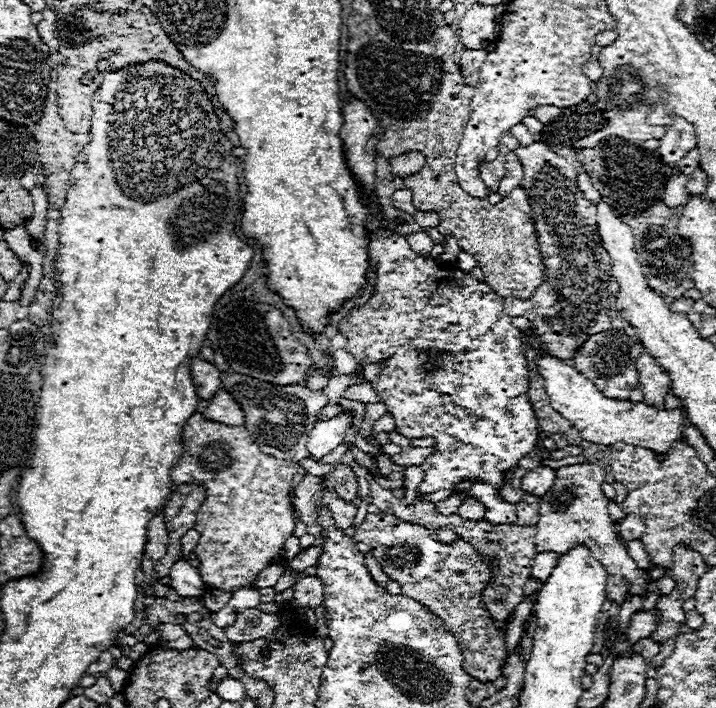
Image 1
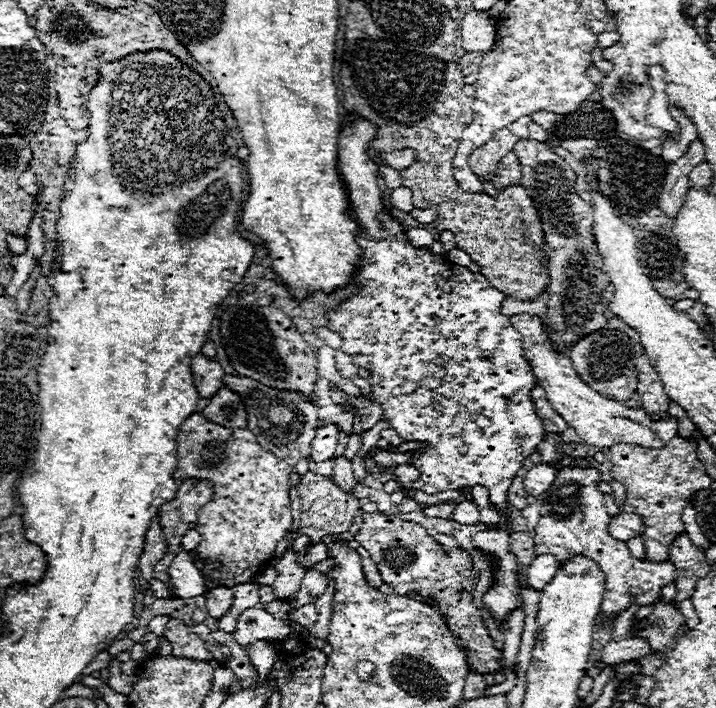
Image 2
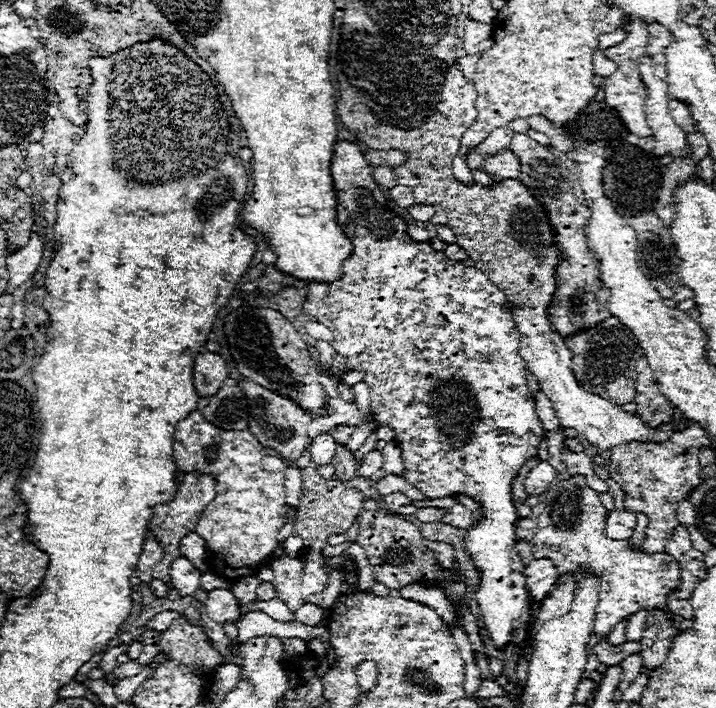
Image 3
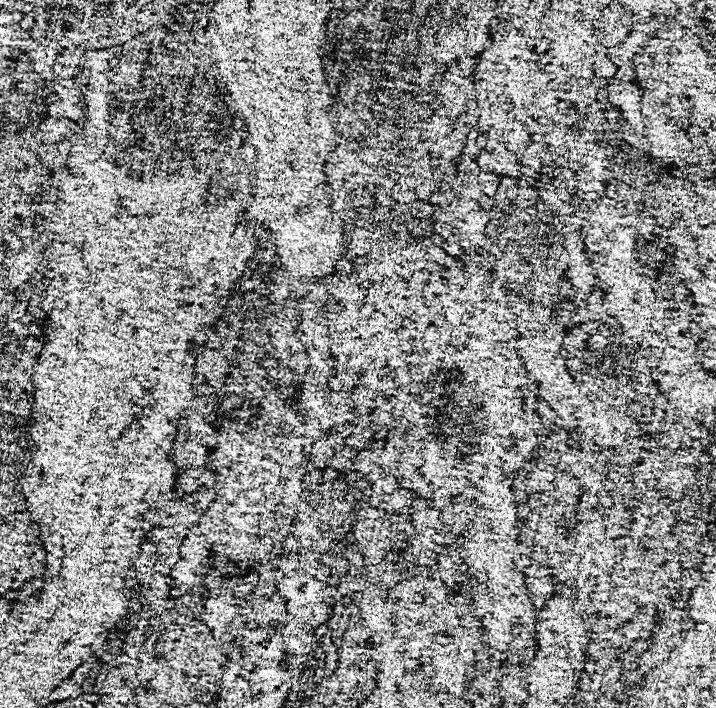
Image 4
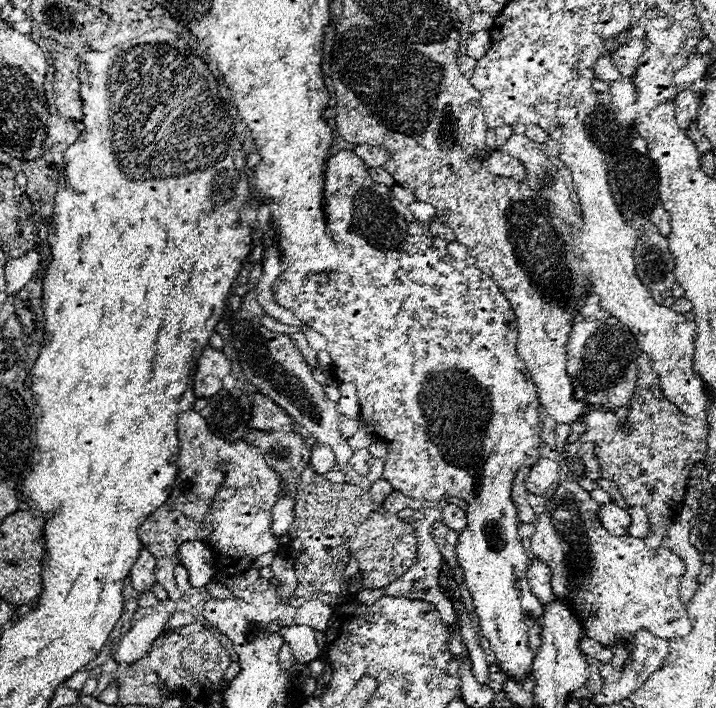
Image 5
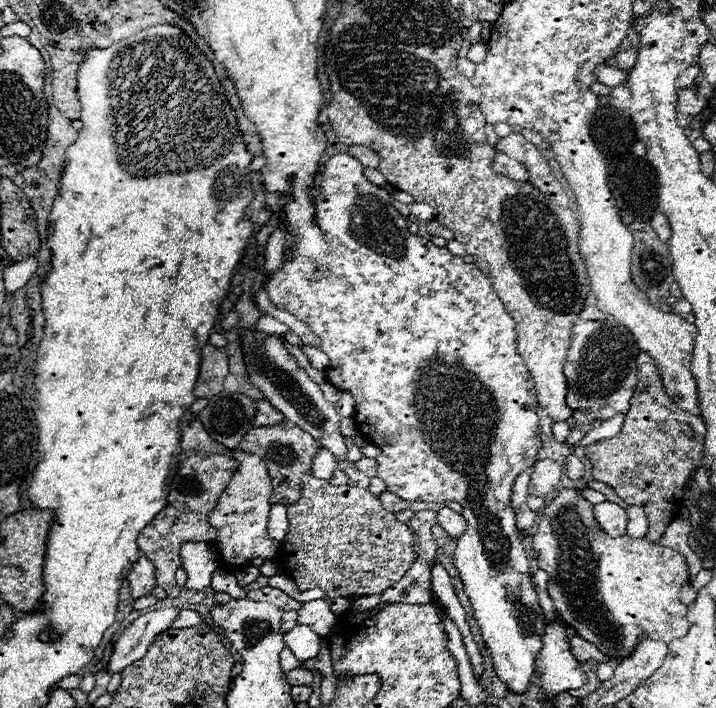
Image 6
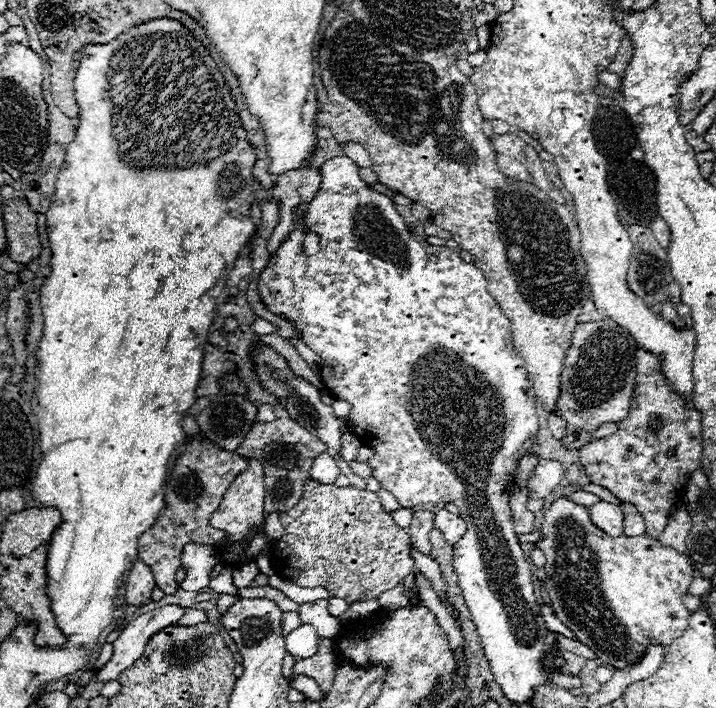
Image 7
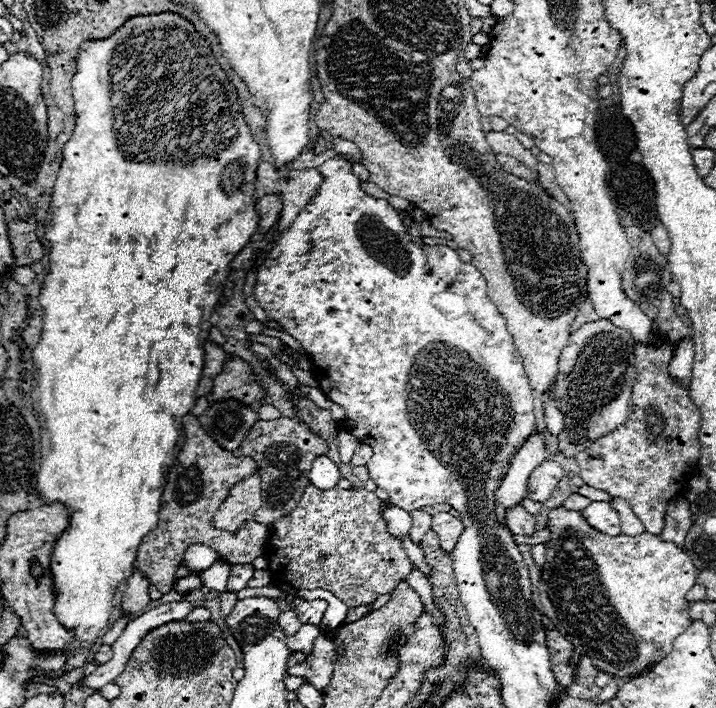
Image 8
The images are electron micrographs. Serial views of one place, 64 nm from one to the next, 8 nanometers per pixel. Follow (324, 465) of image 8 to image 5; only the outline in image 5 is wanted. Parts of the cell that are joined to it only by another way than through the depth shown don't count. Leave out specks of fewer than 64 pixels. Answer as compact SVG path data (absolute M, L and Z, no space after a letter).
M316 444L312 450L312 458L310 458L310 468L316 470L320 476L328 474L330 470L336 468L336 460L334 460L334 452L324 446L324 444Z

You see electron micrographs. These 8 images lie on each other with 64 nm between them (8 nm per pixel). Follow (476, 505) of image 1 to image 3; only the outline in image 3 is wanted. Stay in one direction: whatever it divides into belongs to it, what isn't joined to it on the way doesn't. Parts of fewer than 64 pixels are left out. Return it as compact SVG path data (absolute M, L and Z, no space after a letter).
M456 504L446 512L442 522L450 524L450 526L456 526L456 528L470 528L474 524L474 514L470 510L466 510L466 506Z

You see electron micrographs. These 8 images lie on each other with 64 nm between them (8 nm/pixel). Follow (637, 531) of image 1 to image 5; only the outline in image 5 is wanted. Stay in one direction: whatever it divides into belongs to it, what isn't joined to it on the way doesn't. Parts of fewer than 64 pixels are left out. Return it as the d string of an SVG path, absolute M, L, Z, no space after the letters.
M606 502L600 506L598 510L598 516L600 516L600 524L604 524L604 528L612 534L612 536L622 536L628 532L628 522L630 522L630 516L624 508L616 506L614 502Z

